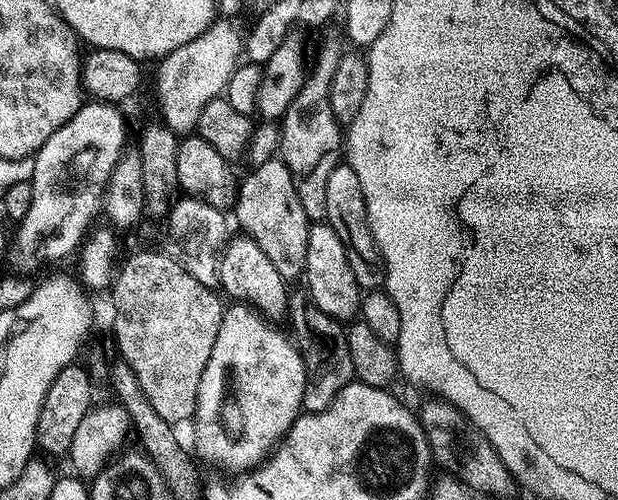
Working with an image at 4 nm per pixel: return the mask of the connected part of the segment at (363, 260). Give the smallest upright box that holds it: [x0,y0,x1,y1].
[326,161,386,292]

